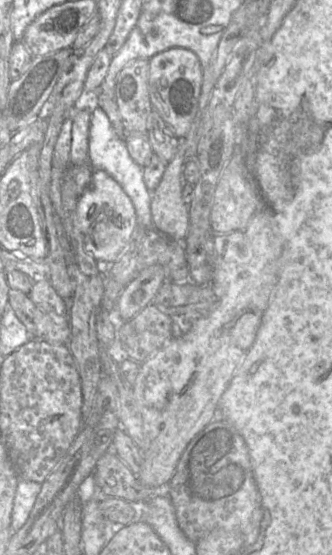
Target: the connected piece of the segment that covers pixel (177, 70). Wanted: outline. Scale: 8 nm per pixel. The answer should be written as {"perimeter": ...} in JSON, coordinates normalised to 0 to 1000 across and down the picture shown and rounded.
{"perimeter":[[[521,85],[449,106],[446,164],[455,187],[539,250],[563,245],[593,209],[605,153],[608,121],[581,92]]]}

